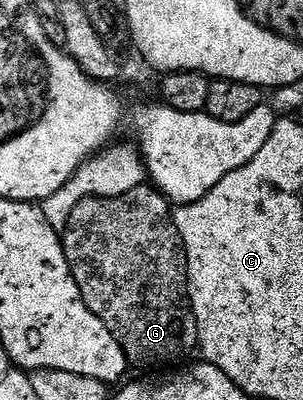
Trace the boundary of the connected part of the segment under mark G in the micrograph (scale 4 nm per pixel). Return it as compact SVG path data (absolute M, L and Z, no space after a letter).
M145 183L134 187L134 191L126 191L126 195L82 199L70 211L62 240L74 283L78 283L86 307L118 339L129 366L164 365L197 348L198 327L188 299L188 256L176 226L173 206L159 189Z

